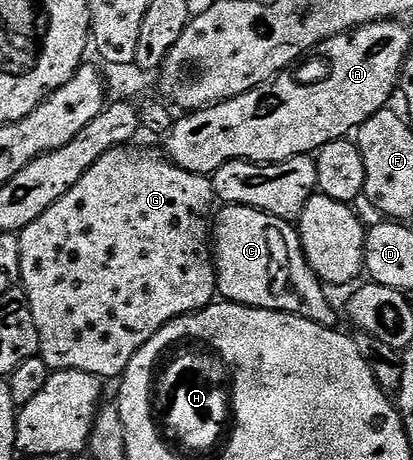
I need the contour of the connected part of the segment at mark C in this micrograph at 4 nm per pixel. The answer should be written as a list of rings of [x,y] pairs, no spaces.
[[[225,205],[222,210],[211,225],[218,294],[235,305],[293,313],[320,325],[336,326],[337,313],[325,298],[326,286],[305,258],[300,232],[283,218],[246,205]]]

